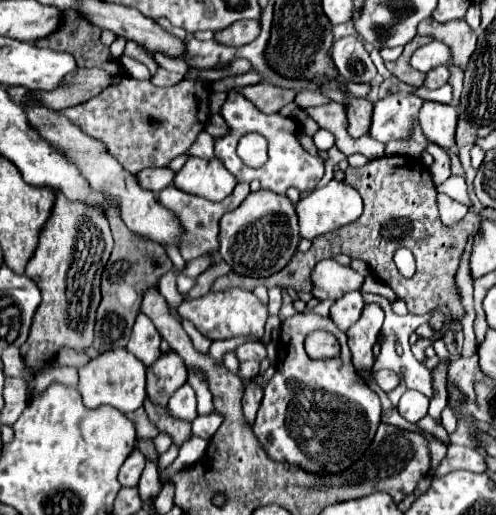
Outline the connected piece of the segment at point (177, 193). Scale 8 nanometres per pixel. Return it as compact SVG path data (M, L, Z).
M243 182L243 184L237 184L235 190L221 202L211 202L211 200L199 200L197 196L191 196L187 192L181 192L179 188L175 188L171 184L171 188L165 188L163 192L157 194L157 200L159 204L163 204L167 210L175 212L179 224L183 224L183 248L179 248L181 256L185 262L189 260L195 260L207 252L215 252L219 248L219 242L217 242L217 234L219 234L219 220L223 214L235 210L249 194L249 184Z

